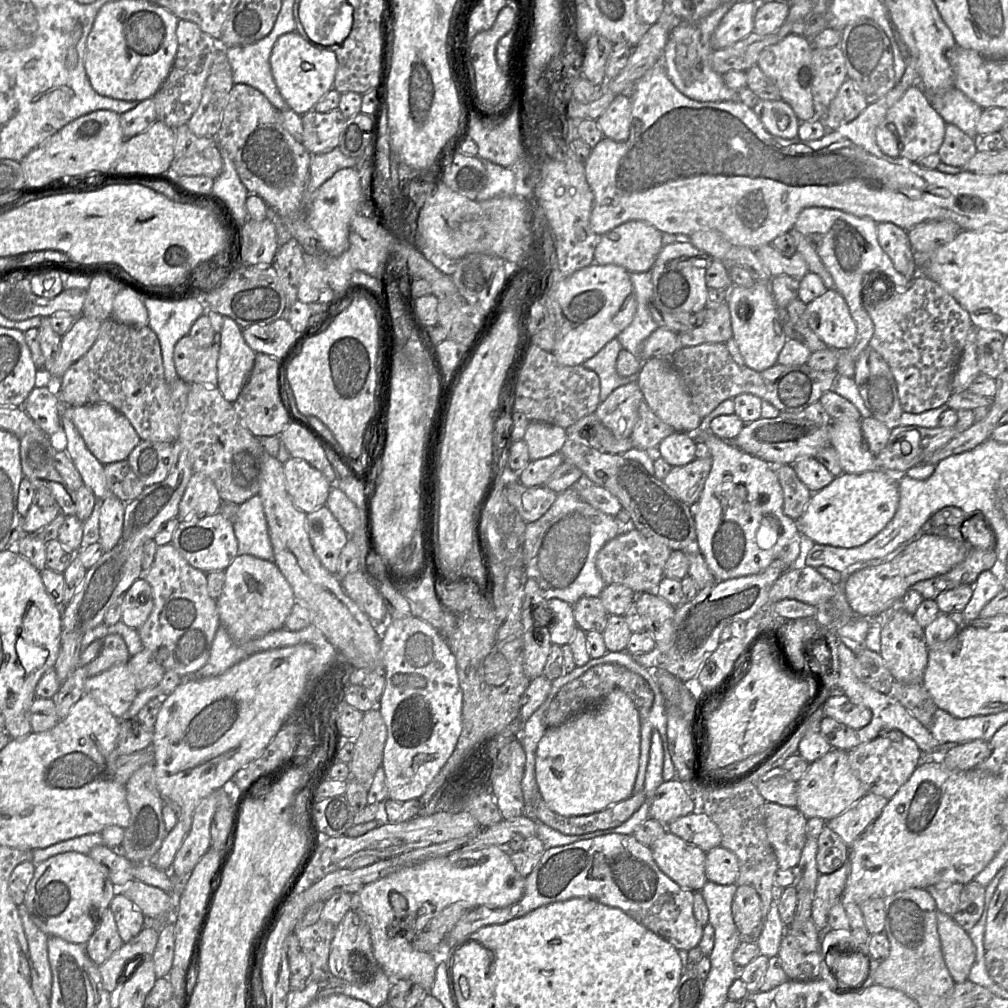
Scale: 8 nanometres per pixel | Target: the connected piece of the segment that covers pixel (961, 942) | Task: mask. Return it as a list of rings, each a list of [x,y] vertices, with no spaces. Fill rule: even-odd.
[[[937,911],[938,933],[946,966],[955,983],[968,980],[976,956],[976,948],[968,932],[952,918]]]

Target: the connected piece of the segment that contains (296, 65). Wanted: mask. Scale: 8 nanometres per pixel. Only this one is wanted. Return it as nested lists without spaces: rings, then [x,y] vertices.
[[[295,31],[277,39],[270,55],[270,67],[283,99],[294,112],[304,115],[333,88],[337,57],[333,51],[314,47]]]

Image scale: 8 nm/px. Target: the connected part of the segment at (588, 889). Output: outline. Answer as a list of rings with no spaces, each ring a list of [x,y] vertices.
[[[612,833],[545,849],[537,865],[525,878],[524,893],[518,901],[506,907],[478,906],[468,910],[446,936],[446,940],[450,945],[457,945],[484,926],[503,924],[549,903],[581,897],[617,907],[664,938],[677,950],[689,951],[699,945],[704,927],[694,916],[693,894],[694,891],[680,887],[660,870],[650,847],[638,842],[633,835]]]

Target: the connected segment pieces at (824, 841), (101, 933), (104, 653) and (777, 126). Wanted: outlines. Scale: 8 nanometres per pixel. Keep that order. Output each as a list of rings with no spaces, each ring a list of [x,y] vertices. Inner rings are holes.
[[[826,825],[818,836],[816,862],[819,874],[831,874],[839,870],[847,860],[848,845]]]
[[[108,907],[96,930],[84,945],[86,954],[94,964],[100,966],[122,945],[123,941],[118,933],[114,914]]]
[[[110,634],[103,639],[98,656],[89,664],[83,666],[87,676],[95,676],[114,665],[127,663],[130,659],[127,645],[119,634]]]
[[[760,100],[752,110],[770,134],[784,139],[798,138],[801,122],[786,102]]]

